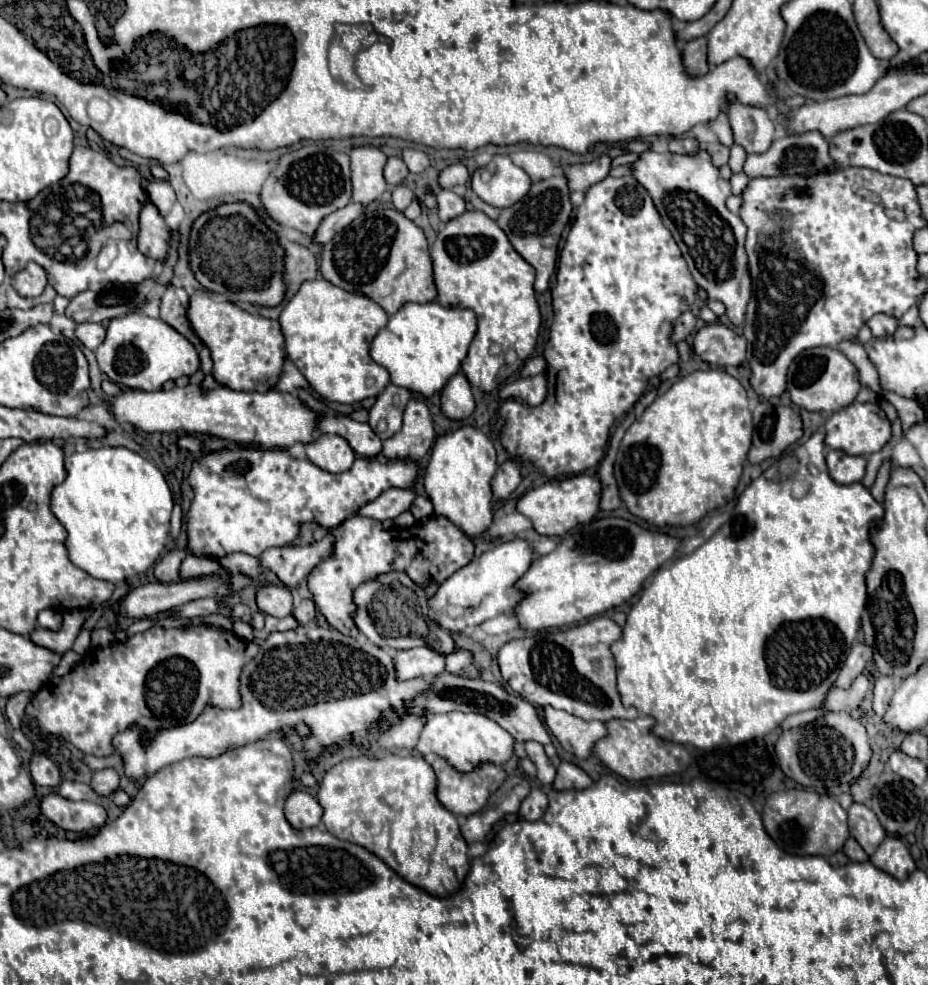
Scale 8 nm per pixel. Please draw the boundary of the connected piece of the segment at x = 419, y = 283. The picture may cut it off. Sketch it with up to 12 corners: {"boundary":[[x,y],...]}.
{"boundary":[[365,210],[323,246],[327,282],[387,314],[437,298],[427,238]]}

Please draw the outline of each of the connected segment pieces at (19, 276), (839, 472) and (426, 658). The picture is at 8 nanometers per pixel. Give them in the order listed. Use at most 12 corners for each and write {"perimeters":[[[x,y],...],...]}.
{"perimeters":[[[29,262],[11,276],[21,296],[35,298],[47,286],[41,266]],[[827,450],[829,474],[839,484],[861,482],[863,456]],[[425,646],[395,656],[399,680],[433,678],[445,654]]]}

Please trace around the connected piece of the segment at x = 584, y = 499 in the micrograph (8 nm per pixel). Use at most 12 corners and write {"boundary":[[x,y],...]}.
{"boundary":[[599,478],[545,482],[517,502],[539,534],[561,536],[599,510]]}

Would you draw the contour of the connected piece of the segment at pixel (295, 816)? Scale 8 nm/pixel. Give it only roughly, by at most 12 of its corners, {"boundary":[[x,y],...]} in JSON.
{"boundary":[[293,792],[285,816],[293,828],[313,828],[323,810],[309,792]]}

